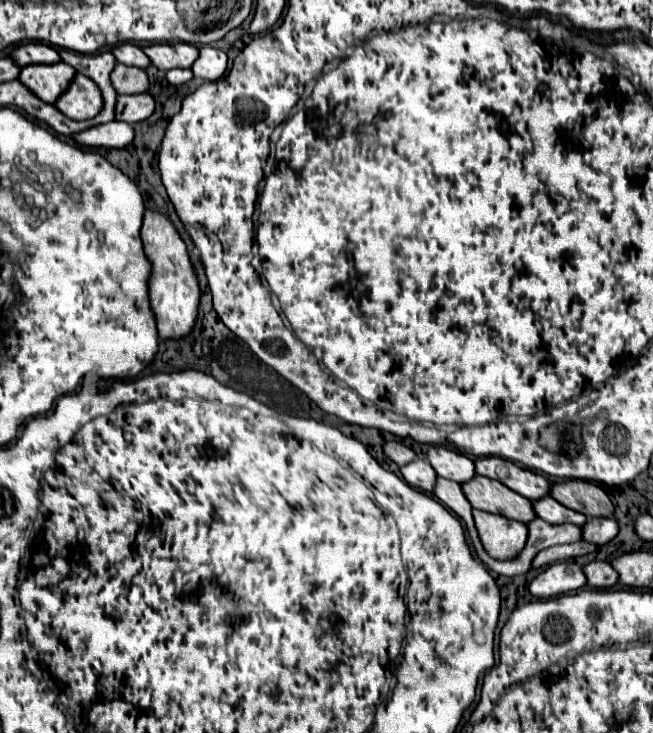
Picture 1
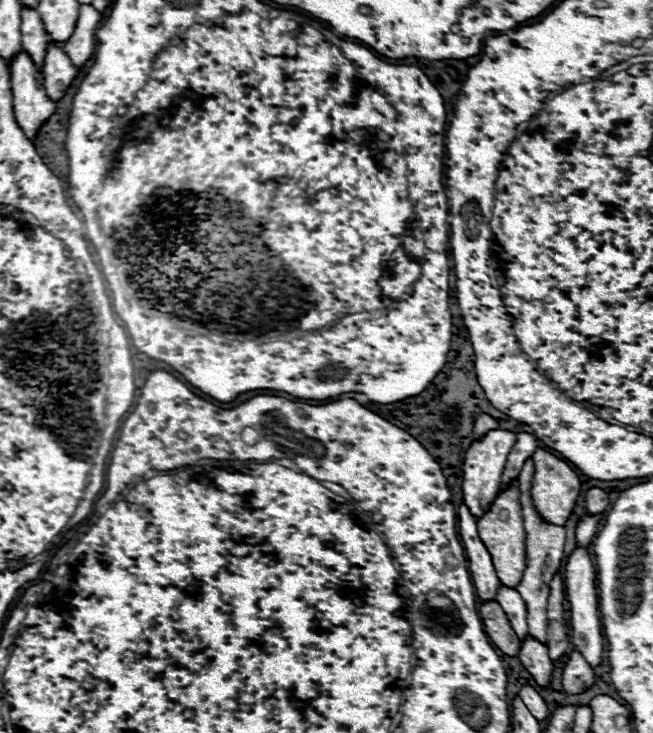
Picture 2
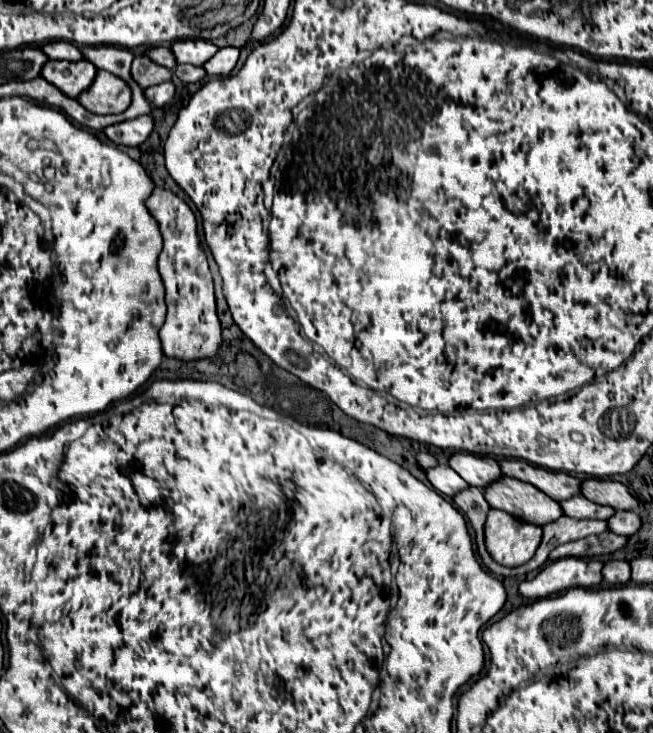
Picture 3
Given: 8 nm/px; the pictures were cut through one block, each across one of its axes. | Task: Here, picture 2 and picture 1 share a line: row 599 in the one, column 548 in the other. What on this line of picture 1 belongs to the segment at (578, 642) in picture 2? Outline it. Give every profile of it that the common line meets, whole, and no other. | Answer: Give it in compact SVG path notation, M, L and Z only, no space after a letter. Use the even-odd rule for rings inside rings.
M556 562L540 572L530 582L530 594L534 598L552 598L566 592L576 592L586 586L586 574L576 562Z

